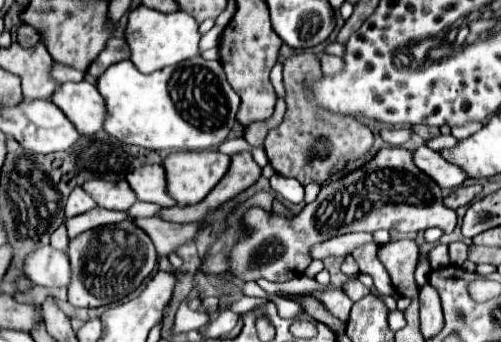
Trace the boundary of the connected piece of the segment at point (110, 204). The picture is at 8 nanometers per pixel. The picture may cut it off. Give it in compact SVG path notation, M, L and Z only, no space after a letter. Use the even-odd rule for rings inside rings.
M93 179L93 181L87 181L83 185L83 189L97 201L99 207L105 207L105 209L125 211L137 201L137 197L127 181L111 183L111 181Z

